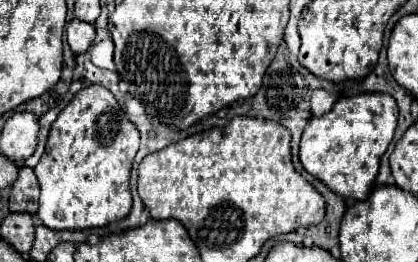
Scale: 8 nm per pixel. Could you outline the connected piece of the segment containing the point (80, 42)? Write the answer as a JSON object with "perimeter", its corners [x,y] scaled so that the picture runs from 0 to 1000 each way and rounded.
{"perimeter":[[[175,69],[160,92],[160,160],[165,160],[165,176],[170,176],[170,191],[179,206],[203,198],[222,168],[222,153],[227,153],[227,107],[222,107],[222,92],[184,76],[184,69]]]}

